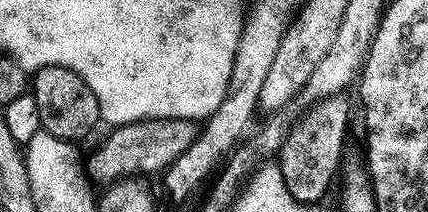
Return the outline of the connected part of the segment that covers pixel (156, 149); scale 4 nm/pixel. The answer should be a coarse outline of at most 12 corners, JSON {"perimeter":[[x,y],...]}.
{"perimeter":[[193,121],[117,125],[85,161],[96,186],[162,174],[194,143]]}

